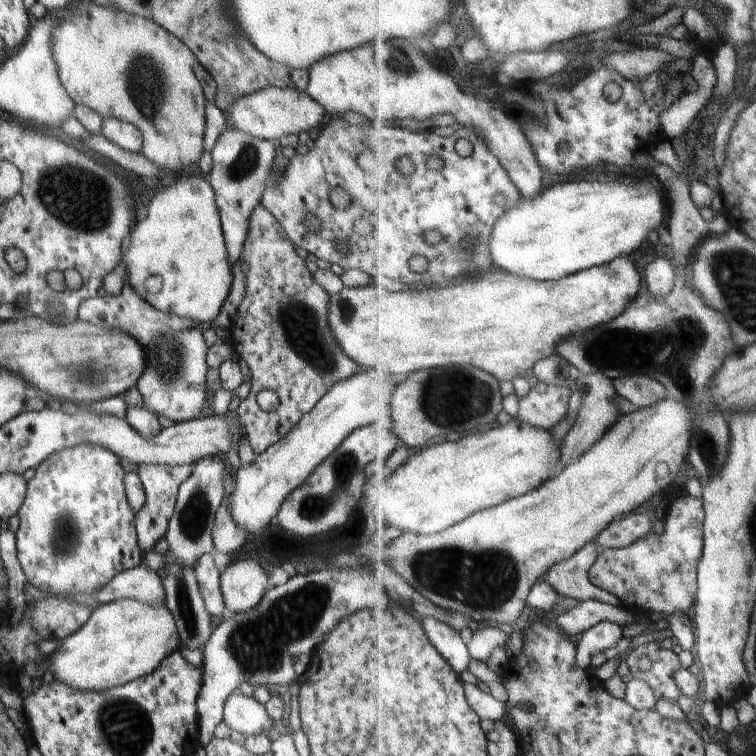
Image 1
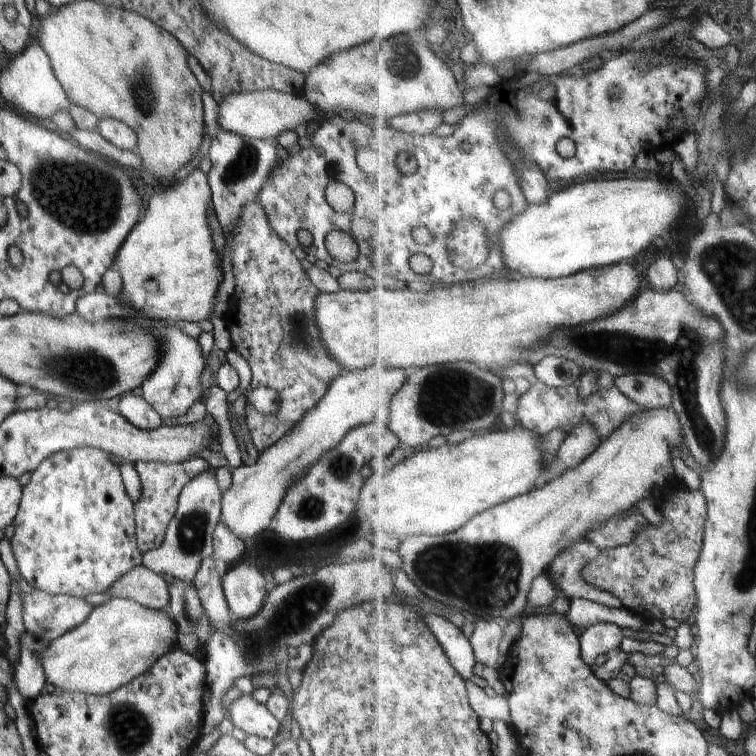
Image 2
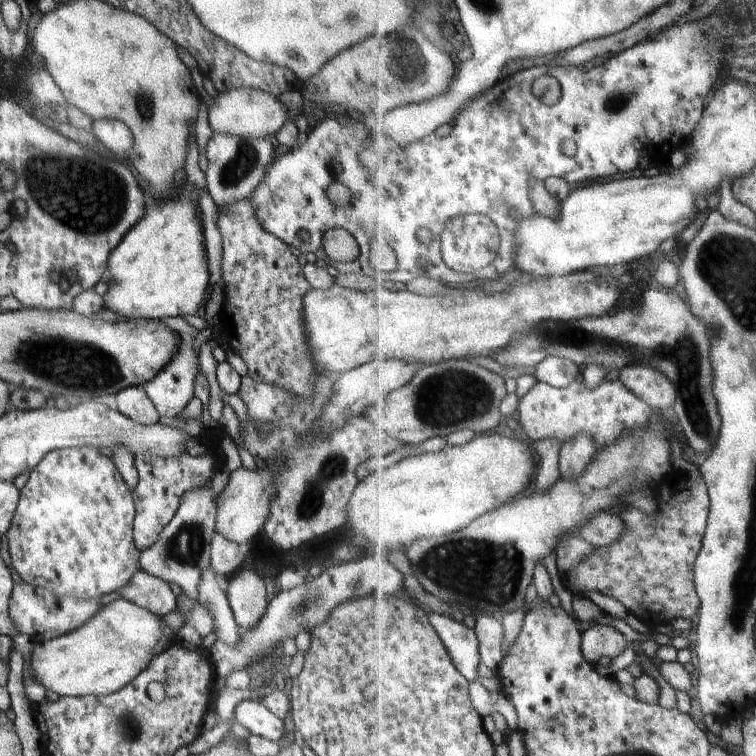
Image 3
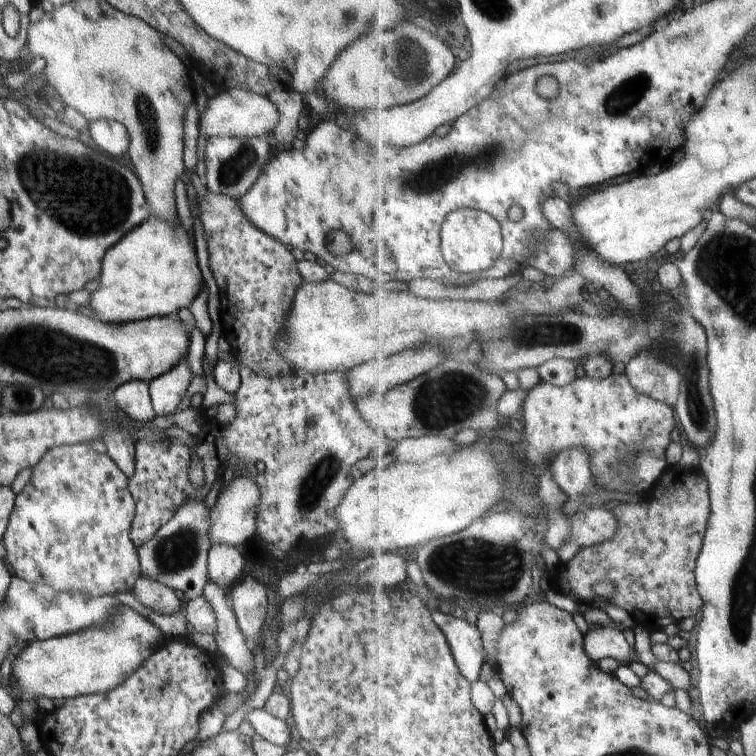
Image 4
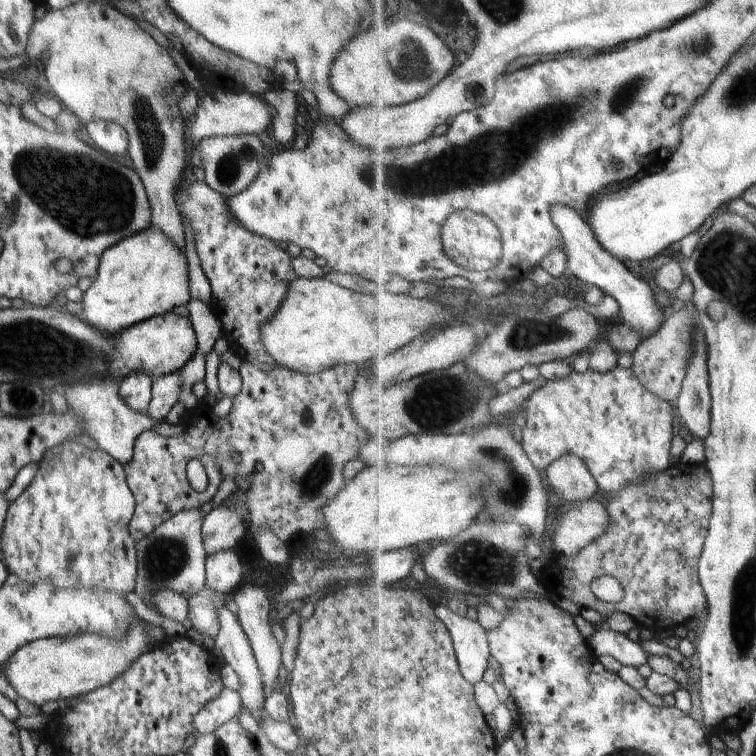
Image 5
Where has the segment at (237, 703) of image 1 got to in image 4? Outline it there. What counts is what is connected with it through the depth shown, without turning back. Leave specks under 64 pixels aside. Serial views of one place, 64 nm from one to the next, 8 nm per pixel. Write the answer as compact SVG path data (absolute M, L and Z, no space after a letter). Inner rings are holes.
M266 708L251 709L244 717L244 720L248 720L250 726L262 738L276 746L280 746L280 748L285 748L288 746L288 742L291 742L290 728L288 728L286 721L272 716Z

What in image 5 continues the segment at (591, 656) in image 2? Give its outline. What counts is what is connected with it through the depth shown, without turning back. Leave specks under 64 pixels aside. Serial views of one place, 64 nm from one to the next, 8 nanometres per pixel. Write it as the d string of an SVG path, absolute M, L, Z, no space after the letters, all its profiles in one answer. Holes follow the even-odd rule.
M598 625L589 644L593 645L596 658L603 655L612 656L624 666L640 668L649 664L648 651L641 642L634 642L626 634L620 634L609 625Z

